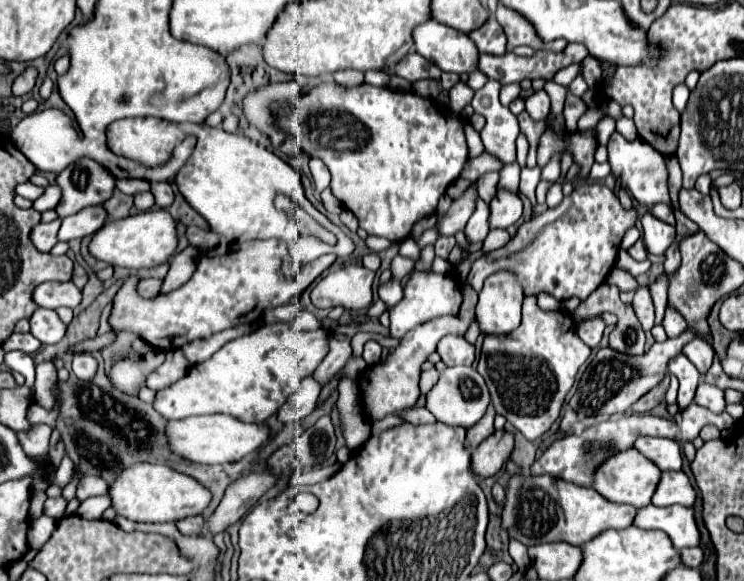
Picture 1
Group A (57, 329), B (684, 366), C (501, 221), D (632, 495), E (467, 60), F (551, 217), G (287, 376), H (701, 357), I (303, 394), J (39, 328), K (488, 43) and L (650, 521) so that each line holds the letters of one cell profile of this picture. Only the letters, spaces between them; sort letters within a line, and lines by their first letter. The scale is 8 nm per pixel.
A J
B
C
D
E
F
G
H
I
K
L

